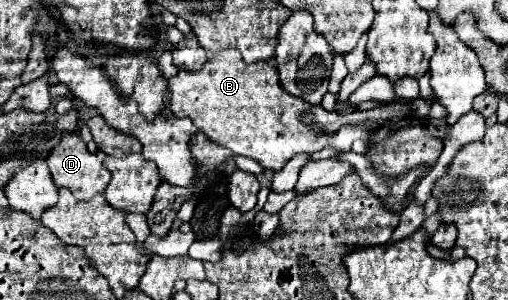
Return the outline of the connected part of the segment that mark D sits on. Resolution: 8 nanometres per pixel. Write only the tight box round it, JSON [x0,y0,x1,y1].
[46,133,110,201]

